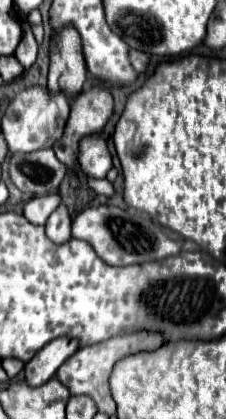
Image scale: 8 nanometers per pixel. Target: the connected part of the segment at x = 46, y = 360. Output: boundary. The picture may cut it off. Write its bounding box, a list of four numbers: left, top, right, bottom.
[22,338,78,388]

